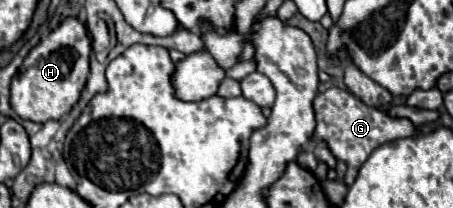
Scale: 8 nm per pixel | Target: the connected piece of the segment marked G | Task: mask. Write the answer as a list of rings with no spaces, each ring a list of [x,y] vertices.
[[[330,87],[324,93],[318,93],[314,99],[314,111],[316,111],[316,139],[326,139],[330,151],[334,153],[336,159],[346,161],[348,171],[344,177],[344,185],[352,185],[358,169],[362,167],[362,163],[370,157],[370,153],[394,139],[400,137],[410,137],[414,135],[414,125],[408,123],[408,119],[392,119],[388,115],[384,115],[384,111],[368,107],[366,103],[362,103],[358,97],[354,97],[350,91],[346,89],[334,89]]]

